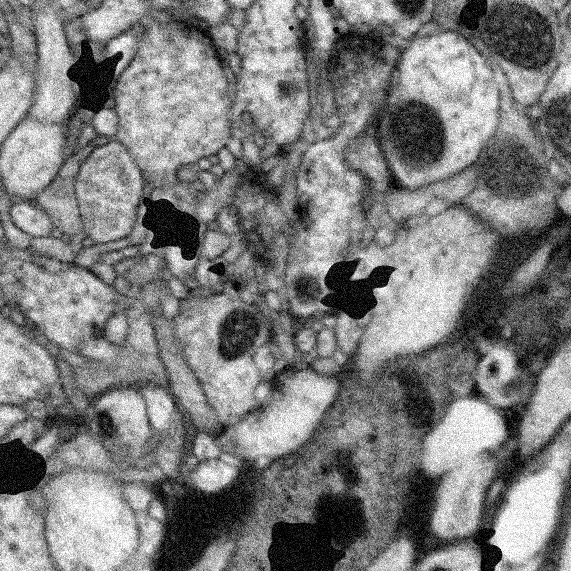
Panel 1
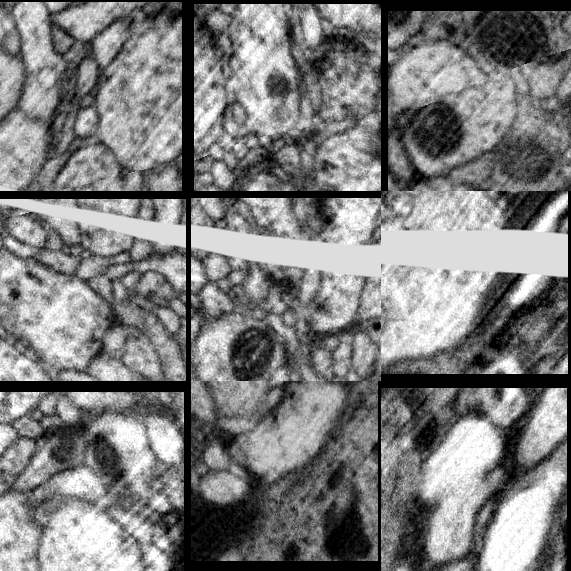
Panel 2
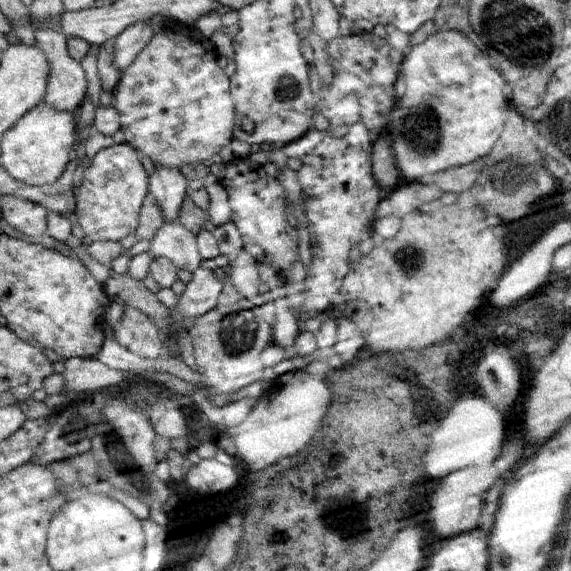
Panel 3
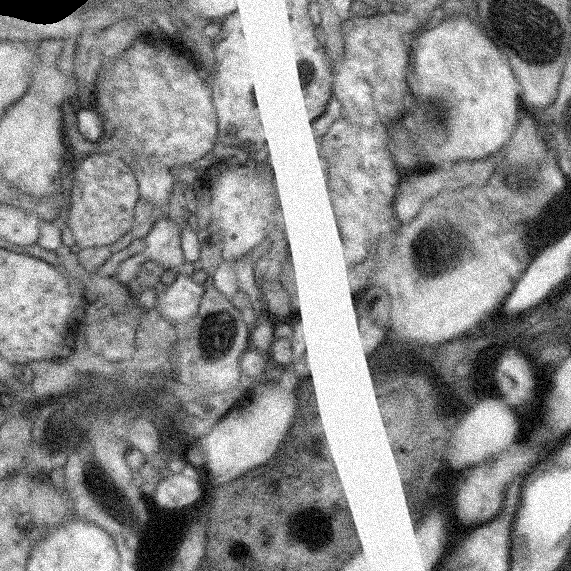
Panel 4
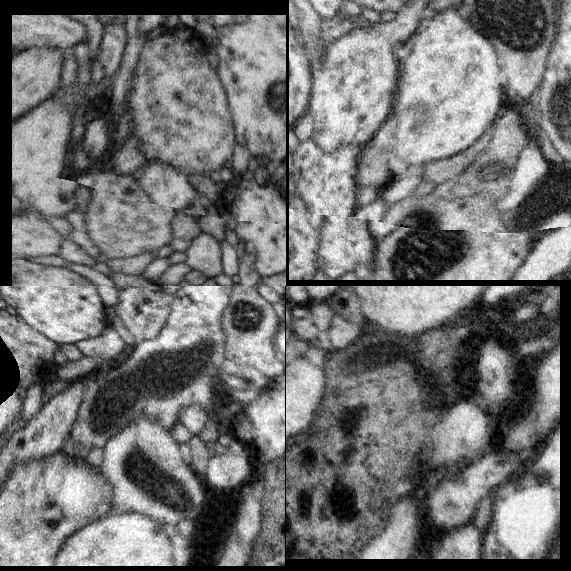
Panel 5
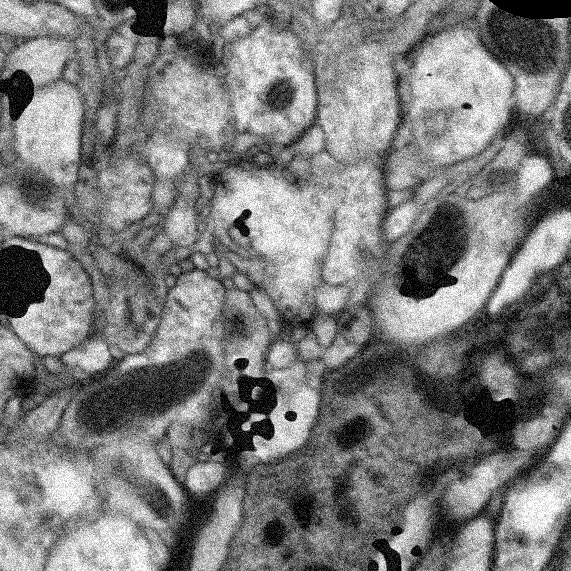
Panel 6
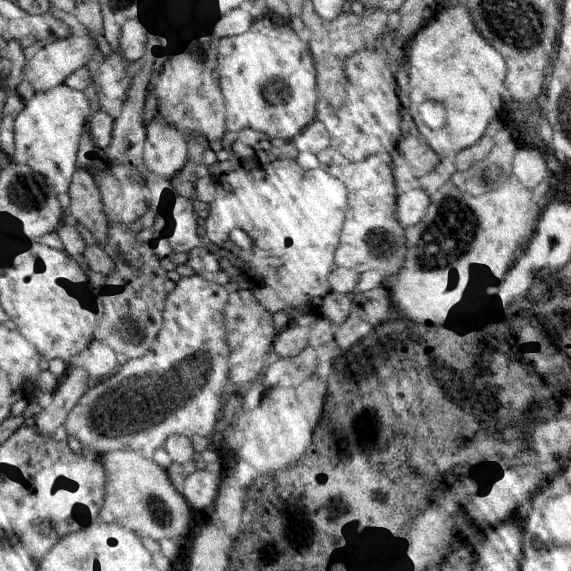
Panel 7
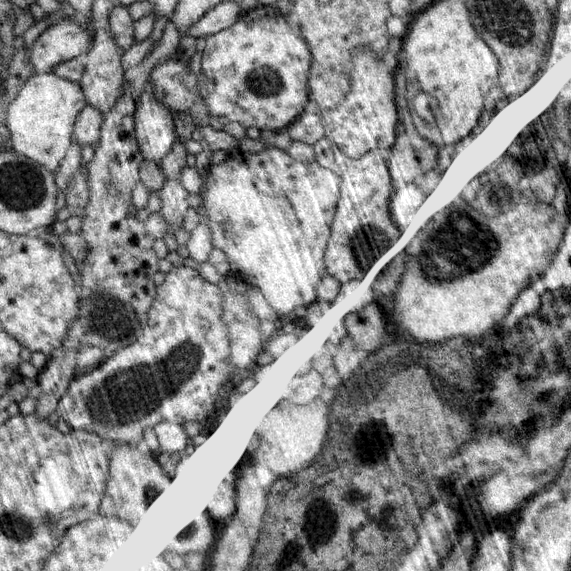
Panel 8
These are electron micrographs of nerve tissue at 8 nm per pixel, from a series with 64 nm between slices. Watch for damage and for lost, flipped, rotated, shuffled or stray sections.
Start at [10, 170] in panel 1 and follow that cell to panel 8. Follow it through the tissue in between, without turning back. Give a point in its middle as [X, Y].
[42, 119]

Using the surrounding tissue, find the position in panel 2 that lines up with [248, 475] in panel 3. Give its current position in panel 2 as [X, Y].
[258, 489]

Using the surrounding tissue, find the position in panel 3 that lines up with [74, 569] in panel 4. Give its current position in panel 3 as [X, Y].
[97, 550]

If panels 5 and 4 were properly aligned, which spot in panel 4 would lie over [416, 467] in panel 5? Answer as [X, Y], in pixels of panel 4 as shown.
[445, 467]

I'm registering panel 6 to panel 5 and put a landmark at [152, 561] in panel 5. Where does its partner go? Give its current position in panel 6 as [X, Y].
[131, 558]

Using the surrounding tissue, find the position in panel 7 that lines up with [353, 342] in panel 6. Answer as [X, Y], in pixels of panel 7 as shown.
[367, 320]

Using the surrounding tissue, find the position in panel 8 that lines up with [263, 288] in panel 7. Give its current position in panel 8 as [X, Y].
[252, 285]

